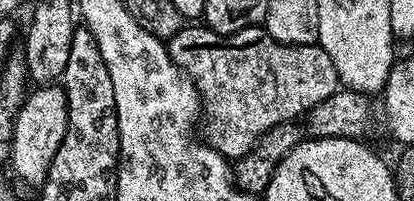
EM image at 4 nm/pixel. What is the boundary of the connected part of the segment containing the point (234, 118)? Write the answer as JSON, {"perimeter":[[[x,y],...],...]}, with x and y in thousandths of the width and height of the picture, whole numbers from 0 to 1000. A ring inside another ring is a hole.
{"perimeter":[[[444,129],[411,199],[408,254],[423,323],[440,338],[478,433],[495,542],[488,672],[498,711],[558,806],[601,766],[643,657],[674,617],[720,602],[824,438],[814,348],[804,348],[804,303],[768,219],[681,219],[633,129],[609,129],[558,179],[536,179],[498,129]]]}

